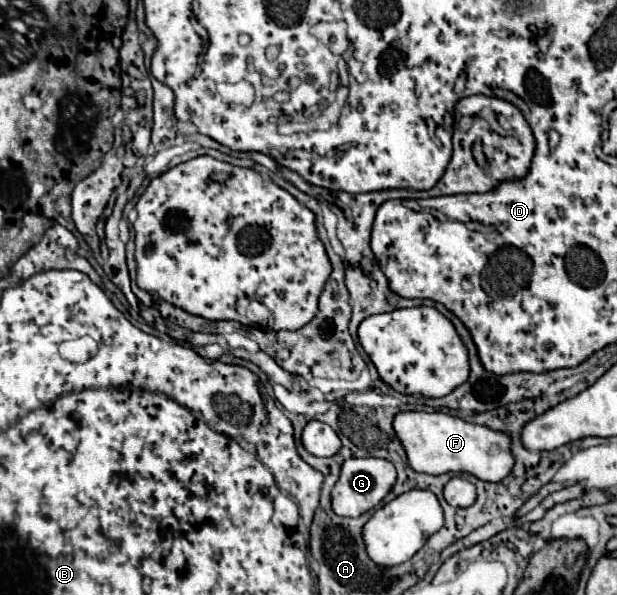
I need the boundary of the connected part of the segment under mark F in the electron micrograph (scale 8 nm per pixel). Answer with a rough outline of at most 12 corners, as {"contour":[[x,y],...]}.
{"contour":[[435,411],[393,429],[417,473],[501,481],[509,437]]}

